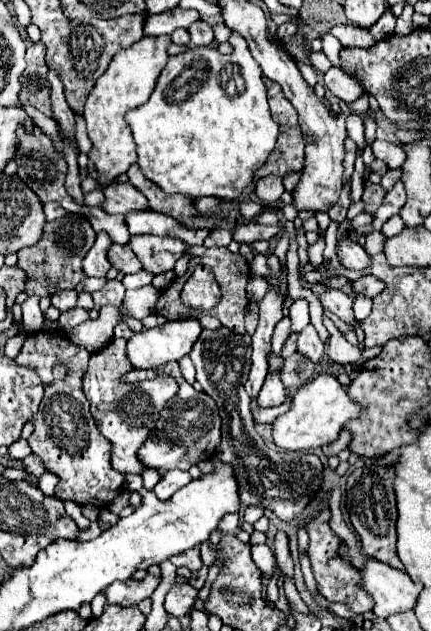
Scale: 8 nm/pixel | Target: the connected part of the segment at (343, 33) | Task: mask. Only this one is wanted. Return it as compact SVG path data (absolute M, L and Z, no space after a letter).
M335 25L329 33L335 35L343 47L371 47L375 43L367 29L359 29L355 25Z

